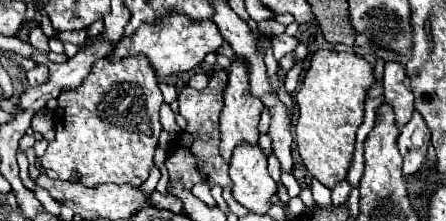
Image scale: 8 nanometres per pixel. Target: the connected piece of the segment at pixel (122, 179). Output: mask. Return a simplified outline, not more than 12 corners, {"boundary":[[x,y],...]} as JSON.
{"boundary":[[146,57],[62,89],[40,165],[142,185],[162,131]]}

